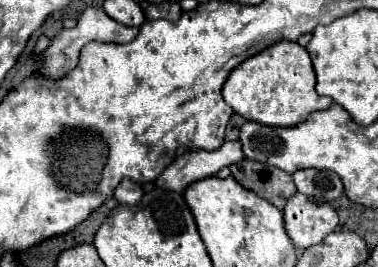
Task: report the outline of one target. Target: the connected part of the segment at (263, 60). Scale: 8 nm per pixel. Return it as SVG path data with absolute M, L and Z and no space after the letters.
M280 41L268 51L240 63L226 79L222 95L224 101L248 121L256 121L270 127L296 127L312 111L322 111L332 105L330 97L322 97L314 89L314 69L308 51L296 41Z

